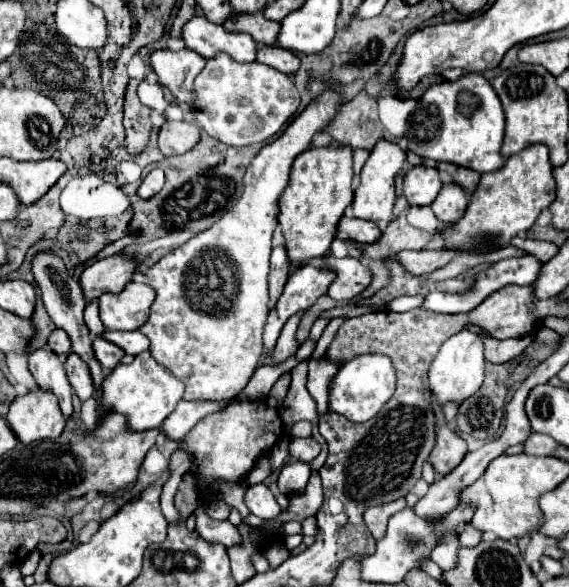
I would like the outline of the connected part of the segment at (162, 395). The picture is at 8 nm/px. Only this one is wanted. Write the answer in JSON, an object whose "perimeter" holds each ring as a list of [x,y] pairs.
{"perimeter":[[[145,351],[133,359],[129,365],[117,365],[107,379],[103,381],[103,405],[111,407],[115,413],[123,413],[129,419],[131,431],[147,431],[161,427],[167,415],[175,409],[175,405],[183,397],[185,385],[169,373],[169,369],[161,367],[151,351]]]}

